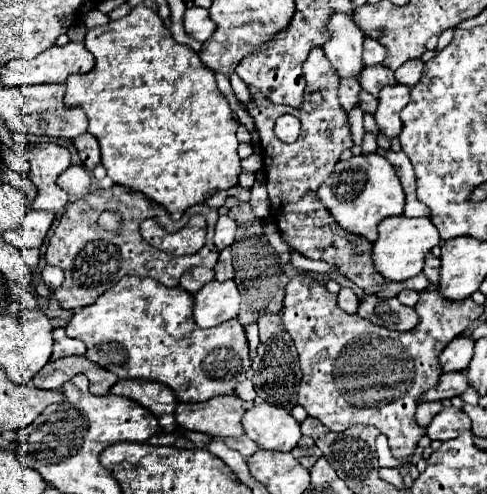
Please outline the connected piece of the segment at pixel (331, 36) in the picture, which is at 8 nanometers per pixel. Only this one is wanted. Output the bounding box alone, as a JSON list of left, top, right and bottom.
[322,13,364,77]

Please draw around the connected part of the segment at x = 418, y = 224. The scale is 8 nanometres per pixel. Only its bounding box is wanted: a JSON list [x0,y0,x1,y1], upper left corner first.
[372,215,440,281]

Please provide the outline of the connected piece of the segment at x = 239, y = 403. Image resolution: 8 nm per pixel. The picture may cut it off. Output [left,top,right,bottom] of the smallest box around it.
[174,395,244,437]

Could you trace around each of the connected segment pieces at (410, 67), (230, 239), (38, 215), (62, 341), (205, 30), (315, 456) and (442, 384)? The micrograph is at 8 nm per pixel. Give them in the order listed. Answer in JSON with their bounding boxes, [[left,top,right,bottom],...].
[[394,59,422,87],[214,215,238,251],[4,211,54,249],[52,327,86,361],[184,7,214,41],[292,437,322,469],[422,371,468,401]]

